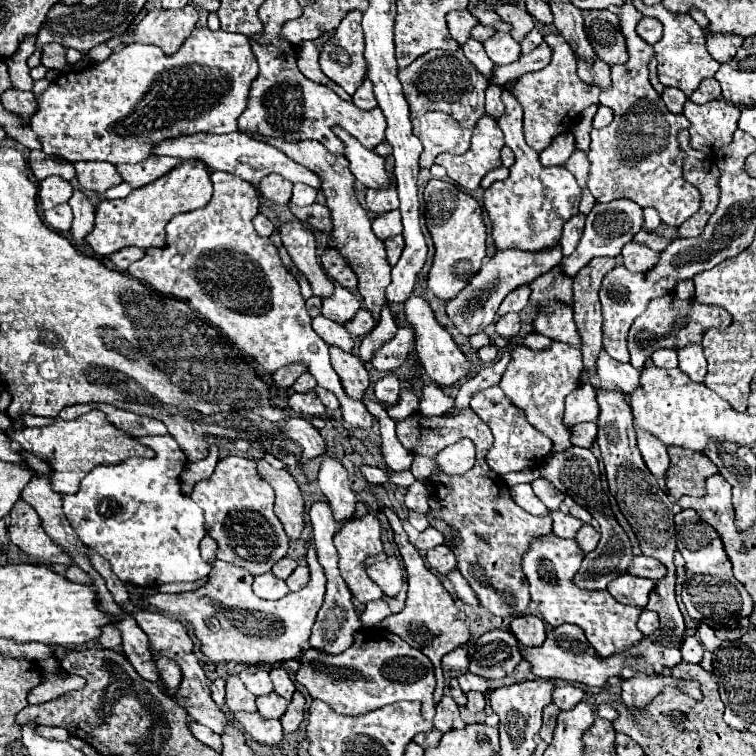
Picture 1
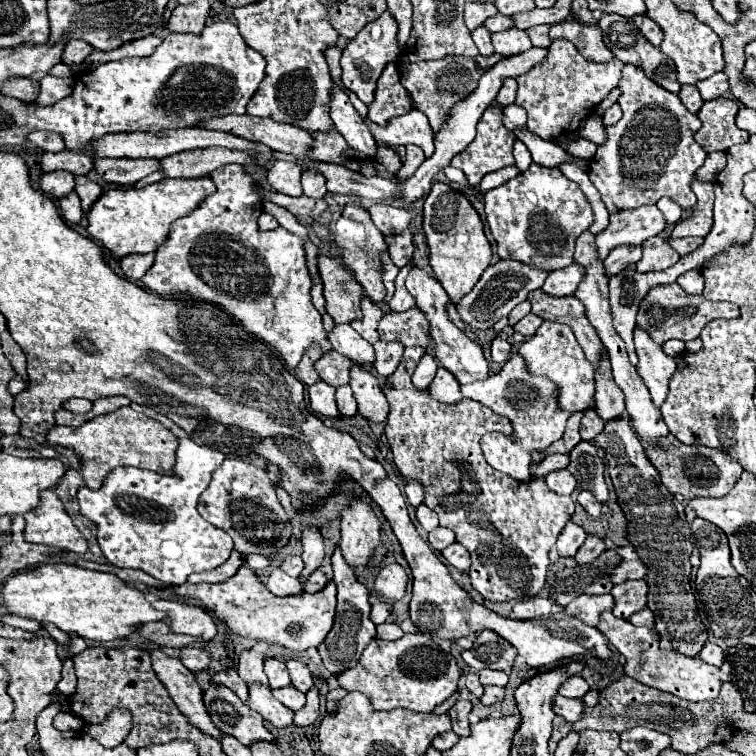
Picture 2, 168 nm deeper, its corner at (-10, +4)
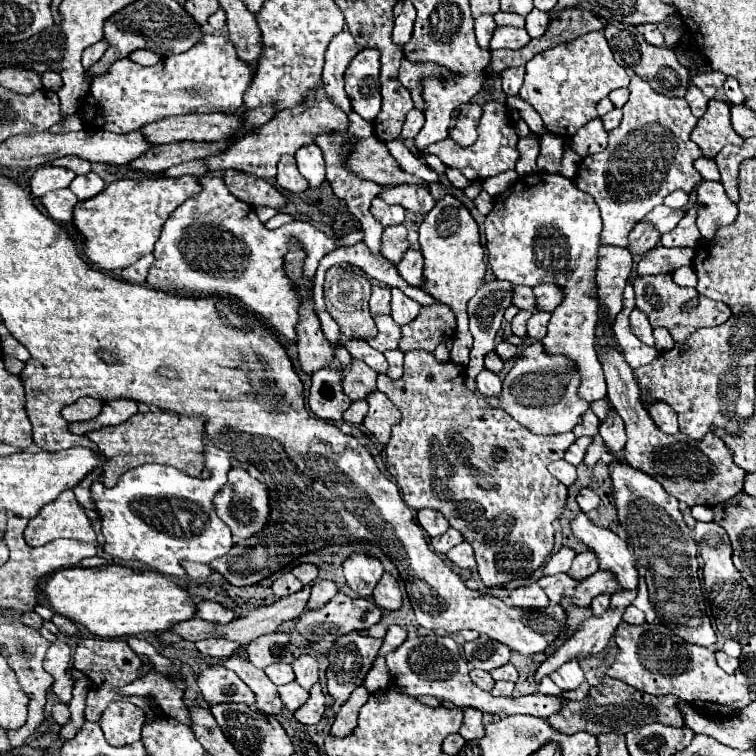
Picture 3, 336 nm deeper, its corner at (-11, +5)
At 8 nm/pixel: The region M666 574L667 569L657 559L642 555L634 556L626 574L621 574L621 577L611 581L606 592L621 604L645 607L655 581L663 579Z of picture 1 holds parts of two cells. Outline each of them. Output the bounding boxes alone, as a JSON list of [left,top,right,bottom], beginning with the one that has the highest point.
[[626,555,667,581],[606,574,655,607]]

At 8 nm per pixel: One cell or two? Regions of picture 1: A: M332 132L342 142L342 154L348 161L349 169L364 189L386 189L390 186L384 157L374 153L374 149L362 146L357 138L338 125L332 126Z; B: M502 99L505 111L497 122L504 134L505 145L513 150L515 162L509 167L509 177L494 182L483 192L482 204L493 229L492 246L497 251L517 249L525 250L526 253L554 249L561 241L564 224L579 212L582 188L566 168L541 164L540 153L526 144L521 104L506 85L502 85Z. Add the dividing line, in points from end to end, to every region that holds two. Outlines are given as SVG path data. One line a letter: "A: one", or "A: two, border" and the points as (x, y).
A: one
B: one

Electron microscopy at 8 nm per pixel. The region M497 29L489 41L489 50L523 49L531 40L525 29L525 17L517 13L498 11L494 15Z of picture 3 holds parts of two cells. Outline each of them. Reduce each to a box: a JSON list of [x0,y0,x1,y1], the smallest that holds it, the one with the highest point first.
[[494,11,525,28],[489,26,530,50]]

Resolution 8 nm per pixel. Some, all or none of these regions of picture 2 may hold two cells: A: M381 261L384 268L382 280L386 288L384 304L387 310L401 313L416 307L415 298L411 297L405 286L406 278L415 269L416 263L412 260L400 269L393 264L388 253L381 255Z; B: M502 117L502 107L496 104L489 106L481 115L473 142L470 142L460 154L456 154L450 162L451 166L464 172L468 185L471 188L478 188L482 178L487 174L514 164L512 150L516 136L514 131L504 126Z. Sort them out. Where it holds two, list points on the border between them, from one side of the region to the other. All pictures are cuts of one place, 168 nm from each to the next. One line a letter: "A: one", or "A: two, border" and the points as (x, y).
A: two, border (400, 269), (395, 276), (394, 291), (390, 300), (385, 304)
B: one

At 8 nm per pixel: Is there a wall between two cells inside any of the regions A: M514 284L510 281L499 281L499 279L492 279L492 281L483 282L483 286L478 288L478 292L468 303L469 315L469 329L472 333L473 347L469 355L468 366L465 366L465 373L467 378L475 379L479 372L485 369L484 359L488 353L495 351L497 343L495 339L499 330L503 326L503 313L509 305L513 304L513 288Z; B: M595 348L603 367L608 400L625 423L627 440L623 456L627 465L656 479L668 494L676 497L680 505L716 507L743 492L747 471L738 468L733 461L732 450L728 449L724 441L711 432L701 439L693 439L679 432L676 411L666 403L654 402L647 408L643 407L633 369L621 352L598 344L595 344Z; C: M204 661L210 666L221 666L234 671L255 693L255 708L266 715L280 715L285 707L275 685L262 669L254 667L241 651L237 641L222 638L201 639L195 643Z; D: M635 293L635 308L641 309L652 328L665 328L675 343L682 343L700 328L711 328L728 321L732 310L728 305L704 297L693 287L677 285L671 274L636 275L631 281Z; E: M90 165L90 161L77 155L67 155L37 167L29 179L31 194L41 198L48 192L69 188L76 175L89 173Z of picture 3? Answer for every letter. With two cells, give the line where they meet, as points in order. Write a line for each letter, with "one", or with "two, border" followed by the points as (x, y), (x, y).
A: one
B: two, border (647, 408), (649, 416), (661, 430), (667, 434), (679, 432)
C: two, border (240, 651), (221, 658), (203, 657)
D: one
E: two, border (51, 164), (69, 168), (76, 174)

